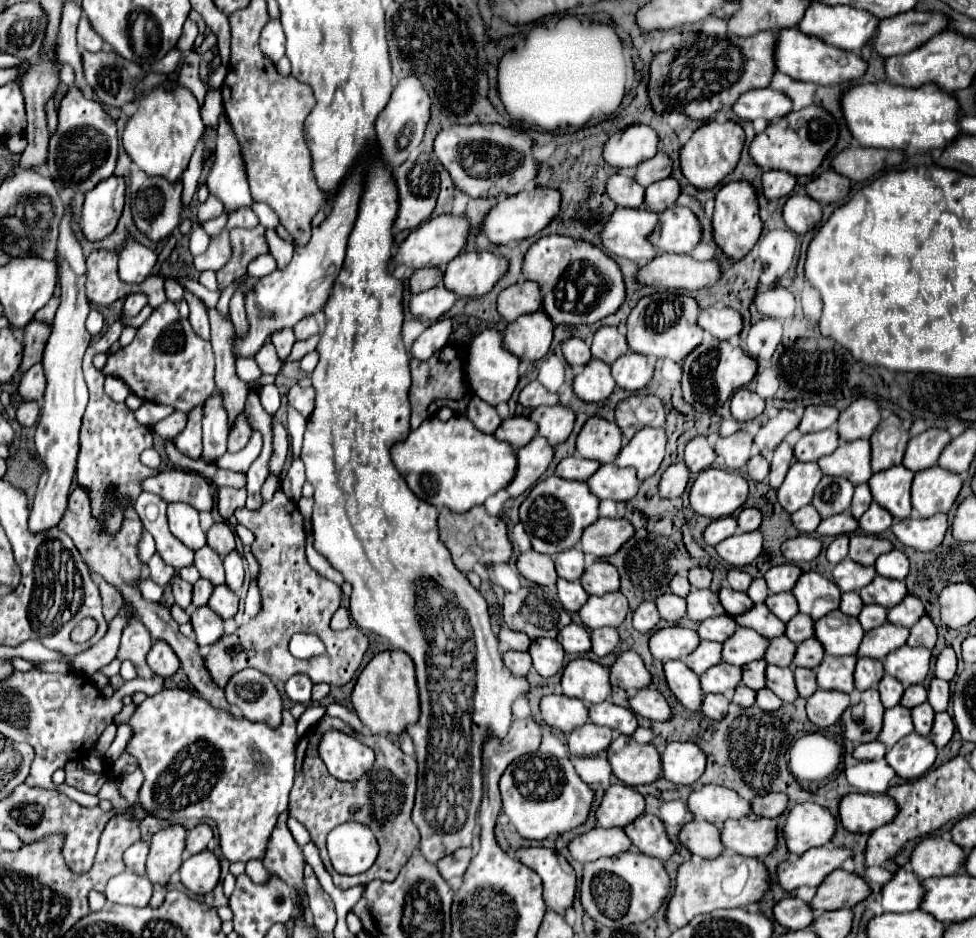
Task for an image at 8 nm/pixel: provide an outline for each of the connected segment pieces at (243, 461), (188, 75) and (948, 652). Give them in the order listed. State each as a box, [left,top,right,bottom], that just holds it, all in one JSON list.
[[217,431,263,471],[177,52,206,106],[935,647,957,681]]

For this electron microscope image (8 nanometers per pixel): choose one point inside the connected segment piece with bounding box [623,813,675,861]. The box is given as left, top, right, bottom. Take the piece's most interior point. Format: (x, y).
(647, 834)

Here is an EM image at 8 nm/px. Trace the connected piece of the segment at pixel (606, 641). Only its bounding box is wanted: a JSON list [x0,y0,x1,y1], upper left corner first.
[591,627,619,657]

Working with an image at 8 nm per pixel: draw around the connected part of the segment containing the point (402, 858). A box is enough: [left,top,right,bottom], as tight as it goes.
[289,717,419,889]

